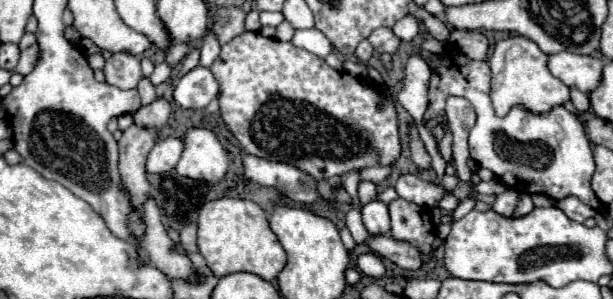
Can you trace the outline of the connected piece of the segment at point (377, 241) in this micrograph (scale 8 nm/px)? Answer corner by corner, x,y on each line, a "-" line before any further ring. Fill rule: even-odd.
368,236
364,240
364,244
380,258
386,258
390,262
394,262
400,268
408,268
408,270
418,270
422,268
420,262
420,252
418,248
414,248
408,242
400,242
388,236

